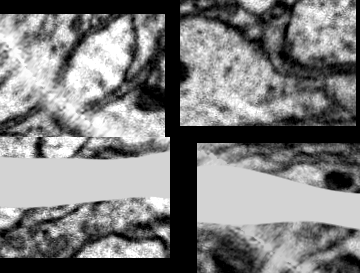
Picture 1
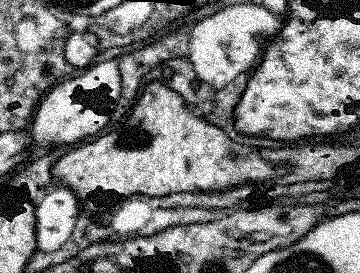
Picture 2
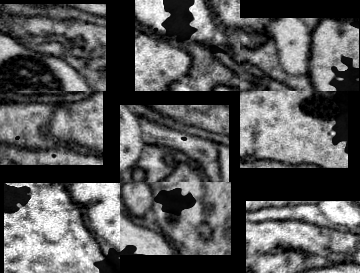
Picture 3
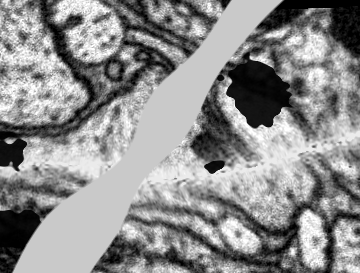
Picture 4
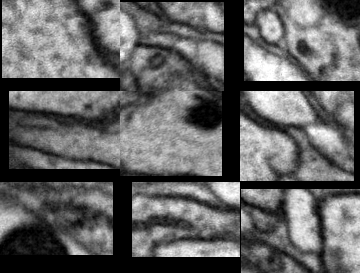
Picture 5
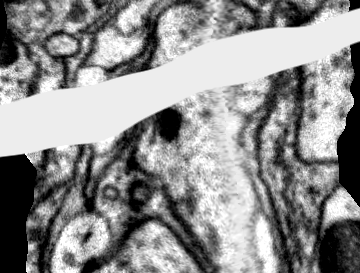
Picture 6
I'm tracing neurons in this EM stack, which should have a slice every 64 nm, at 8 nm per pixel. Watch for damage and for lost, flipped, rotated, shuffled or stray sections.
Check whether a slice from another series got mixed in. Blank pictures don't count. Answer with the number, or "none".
none

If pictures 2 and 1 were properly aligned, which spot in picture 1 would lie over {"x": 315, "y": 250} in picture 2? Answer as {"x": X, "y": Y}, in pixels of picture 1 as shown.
{"x": 357, "y": 260}

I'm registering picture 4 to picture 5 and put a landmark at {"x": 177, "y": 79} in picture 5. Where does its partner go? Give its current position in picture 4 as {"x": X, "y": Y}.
{"x": 155, "y": 74}

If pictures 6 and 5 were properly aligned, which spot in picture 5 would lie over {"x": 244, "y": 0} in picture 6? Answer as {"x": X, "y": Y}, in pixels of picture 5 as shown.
{"x": 285, "y": 228}

